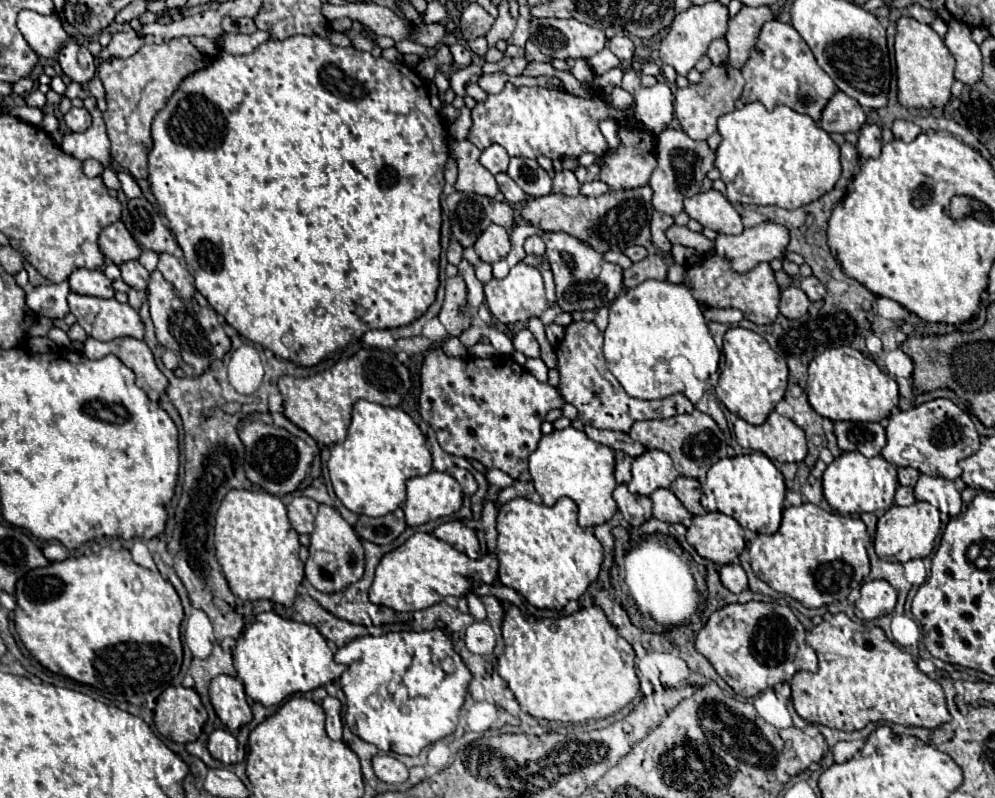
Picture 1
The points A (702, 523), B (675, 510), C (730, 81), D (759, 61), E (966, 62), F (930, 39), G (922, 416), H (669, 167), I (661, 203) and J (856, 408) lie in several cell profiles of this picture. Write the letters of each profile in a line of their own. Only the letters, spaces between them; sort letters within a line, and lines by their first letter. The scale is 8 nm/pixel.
A
B
C
D
E
F
G
H I
J

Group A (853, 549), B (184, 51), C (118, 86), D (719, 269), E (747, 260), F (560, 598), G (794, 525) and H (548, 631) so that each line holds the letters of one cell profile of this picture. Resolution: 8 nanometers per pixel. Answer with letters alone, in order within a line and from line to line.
A G
B C
D
E
F
H

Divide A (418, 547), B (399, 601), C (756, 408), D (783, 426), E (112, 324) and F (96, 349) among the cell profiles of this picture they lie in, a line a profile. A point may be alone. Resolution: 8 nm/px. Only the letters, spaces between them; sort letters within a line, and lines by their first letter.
A B
C
D
E
F

